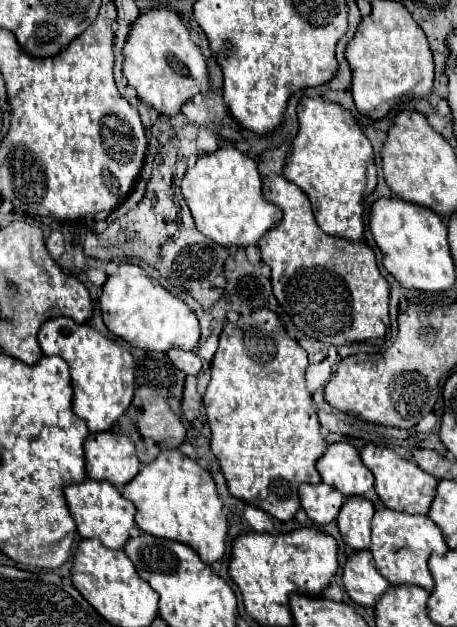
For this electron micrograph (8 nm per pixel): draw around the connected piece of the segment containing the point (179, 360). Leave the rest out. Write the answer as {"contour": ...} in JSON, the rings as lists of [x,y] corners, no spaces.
{"contour":[[[173,348],[167,352],[167,356],[175,364],[175,368],[179,368],[181,372],[185,372],[189,376],[197,376],[201,372],[201,360],[195,352],[185,352],[185,350]]]}

